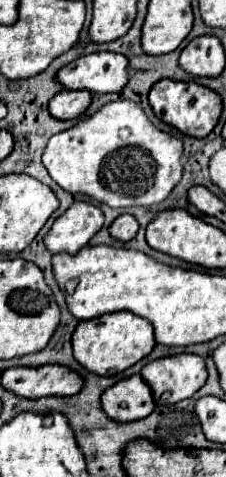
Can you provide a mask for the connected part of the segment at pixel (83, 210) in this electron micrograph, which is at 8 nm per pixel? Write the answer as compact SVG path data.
M77 201L55 219L51 231L45 235L45 245L53 255L63 251L75 255L101 227L103 211L93 203Z

